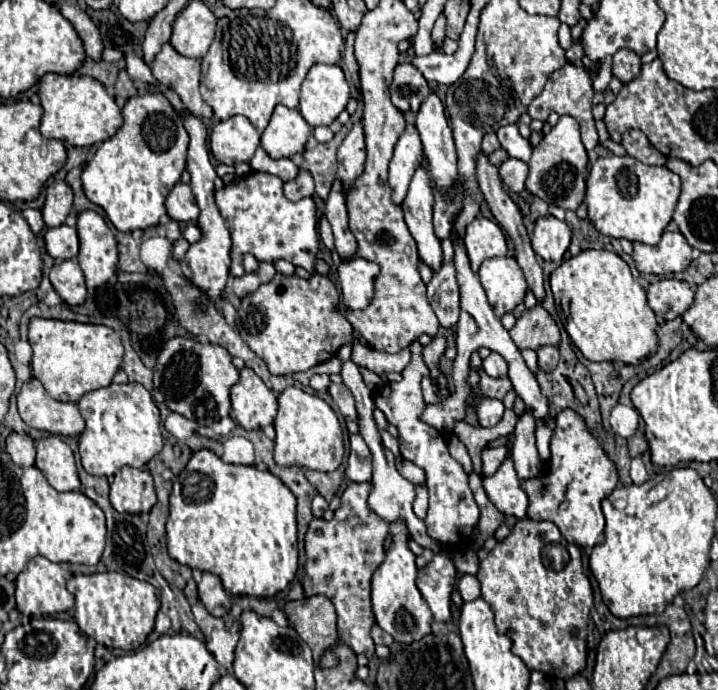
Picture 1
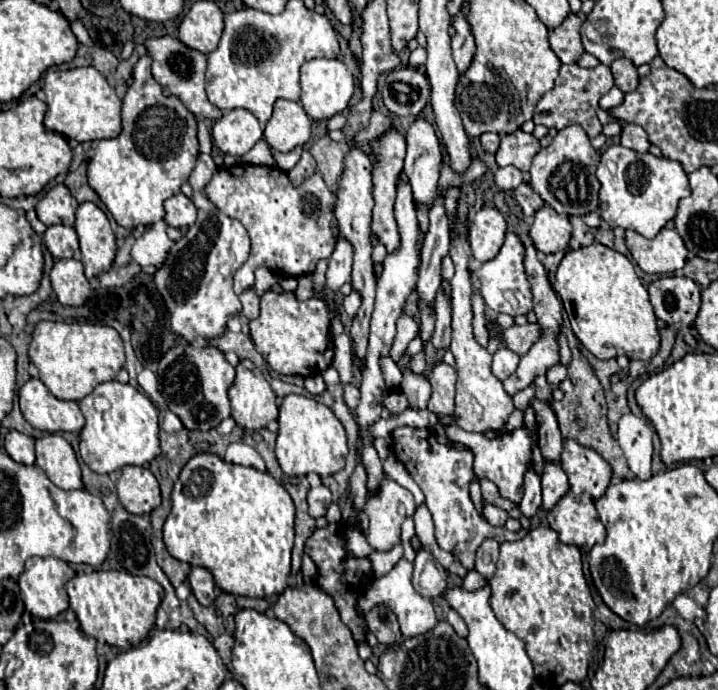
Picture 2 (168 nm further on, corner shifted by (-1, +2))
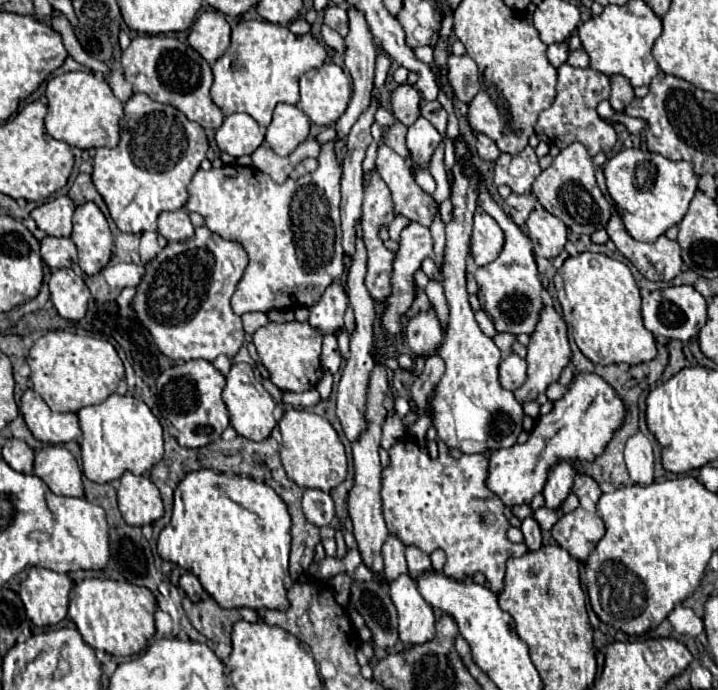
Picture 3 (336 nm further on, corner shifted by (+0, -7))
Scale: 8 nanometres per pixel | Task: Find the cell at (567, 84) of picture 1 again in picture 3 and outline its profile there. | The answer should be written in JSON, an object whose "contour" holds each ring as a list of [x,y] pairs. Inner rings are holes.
{"contour":[[[561,65],[559,69],[559,79],[557,79],[557,97],[549,109],[545,109],[539,115],[535,135],[539,141],[545,141],[547,145],[557,145],[559,149],[569,147],[571,143],[579,141],[587,147],[589,155],[595,157],[599,151],[605,155],[611,153],[611,149],[617,143],[617,133],[611,125],[607,125],[599,115],[597,115],[597,105],[603,99],[609,99],[609,77],[593,71],[591,67],[587,69],[575,69],[571,65]]]}

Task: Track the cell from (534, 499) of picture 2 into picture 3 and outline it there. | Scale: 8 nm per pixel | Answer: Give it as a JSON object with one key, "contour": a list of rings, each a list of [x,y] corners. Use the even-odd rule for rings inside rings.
{"contour":[[[533,517],[523,519],[521,531],[525,535],[525,545],[529,547],[529,551],[541,549],[541,529],[539,529],[539,525],[537,525],[537,521]]]}

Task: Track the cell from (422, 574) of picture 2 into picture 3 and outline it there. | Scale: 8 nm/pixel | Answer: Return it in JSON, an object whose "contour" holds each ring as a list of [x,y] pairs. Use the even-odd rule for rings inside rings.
{"contour":[[[405,547],[405,559],[407,559],[407,565],[409,565],[409,575],[415,579],[419,577],[421,573],[429,571],[431,569],[431,561],[429,561],[429,555],[423,553],[421,549],[415,549],[415,547]]]}

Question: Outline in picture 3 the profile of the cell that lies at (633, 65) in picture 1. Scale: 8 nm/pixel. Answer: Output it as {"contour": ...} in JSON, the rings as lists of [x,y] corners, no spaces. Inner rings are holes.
{"contour":[[[613,75],[613,77],[611,77],[611,97],[609,97],[611,107],[613,107],[615,111],[623,113],[625,107],[633,101],[633,97],[635,97],[635,95],[633,95],[631,83],[629,83],[625,77],[621,77],[621,75]]]}

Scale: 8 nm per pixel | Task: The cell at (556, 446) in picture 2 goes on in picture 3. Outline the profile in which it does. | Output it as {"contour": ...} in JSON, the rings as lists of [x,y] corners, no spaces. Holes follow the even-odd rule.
{"contour":[[[563,461],[559,465],[555,465],[549,471],[549,479],[547,485],[543,489],[543,497],[545,497],[545,507],[549,509],[559,509],[563,505],[563,501],[567,499],[567,495],[571,493],[571,485],[573,485],[573,467],[571,463]]]}

